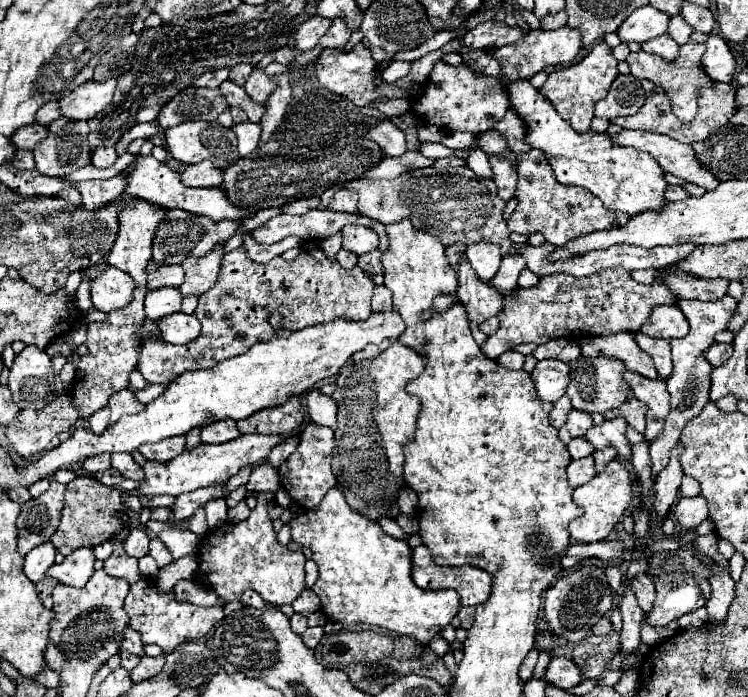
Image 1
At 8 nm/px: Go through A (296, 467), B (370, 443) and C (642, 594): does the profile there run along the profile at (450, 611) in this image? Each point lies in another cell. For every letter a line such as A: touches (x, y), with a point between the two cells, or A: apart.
A: touches (320, 500)
B: touches (352, 507)
C: apart

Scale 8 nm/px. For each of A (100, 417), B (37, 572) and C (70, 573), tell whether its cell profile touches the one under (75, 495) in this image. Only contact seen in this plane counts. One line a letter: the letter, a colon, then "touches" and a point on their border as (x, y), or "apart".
A: apart
B: touches (54, 545)
C: touches (76, 549)

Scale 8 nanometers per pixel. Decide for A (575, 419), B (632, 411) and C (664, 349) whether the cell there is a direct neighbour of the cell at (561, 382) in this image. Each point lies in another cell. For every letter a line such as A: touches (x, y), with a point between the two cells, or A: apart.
A: apart
B: apart
C: apart

